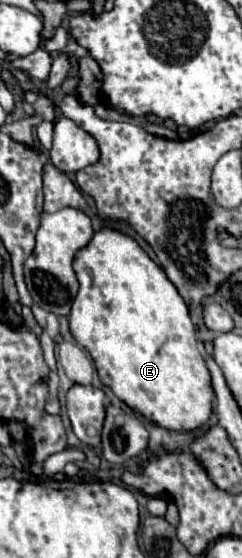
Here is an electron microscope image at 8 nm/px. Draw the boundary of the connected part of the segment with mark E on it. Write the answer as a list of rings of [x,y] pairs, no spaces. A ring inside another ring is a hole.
[[[100,228],[90,242],[74,256],[74,272],[80,290],[68,316],[74,340],[86,348],[96,364],[98,376],[120,400],[140,412],[150,422],[168,430],[194,430],[212,412],[212,382],[206,362],[196,346],[196,328],[184,298],[168,280],[164,270],[140,248],[140,244],[120,230]]]

